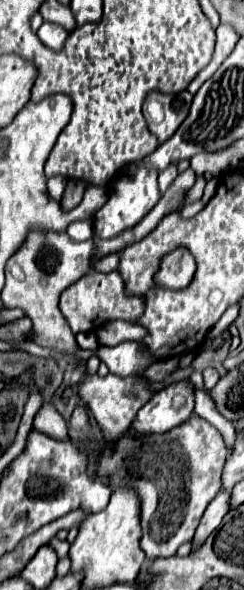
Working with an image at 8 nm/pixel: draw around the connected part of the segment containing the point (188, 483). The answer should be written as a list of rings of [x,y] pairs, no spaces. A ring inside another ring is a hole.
[[[190,417],[186,423],[174,427],[162,435],[146,435],[146,437],[130,437],[128,433],[116,443],[114,453],[104,449],[104,455],[98,463],[98,475],[108,475],[112,487],[132,487],[140,495],[142,501],[142,549],[146,559],[152,563],[160,557],[176,555],[176,549],[194,537],[194,531],[208,507],[208,503],[220,491],[220,473],[226,463],[228,447],[224,437],[204,419]]]

